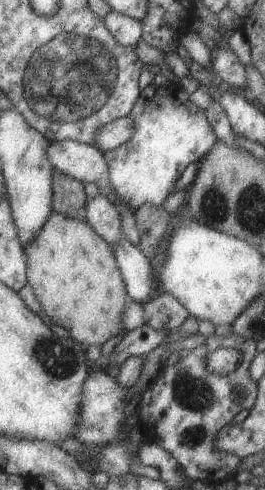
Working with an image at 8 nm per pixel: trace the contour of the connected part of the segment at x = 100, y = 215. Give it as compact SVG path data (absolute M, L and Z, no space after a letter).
M98 195L85 202L85 220L90 228L109 246L121 239L121 220L117 208L104 196Z

